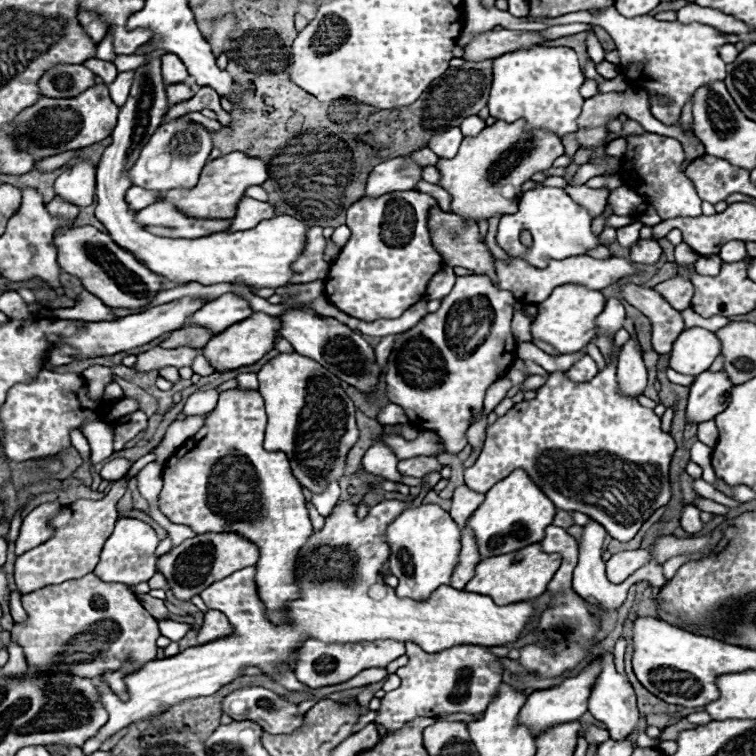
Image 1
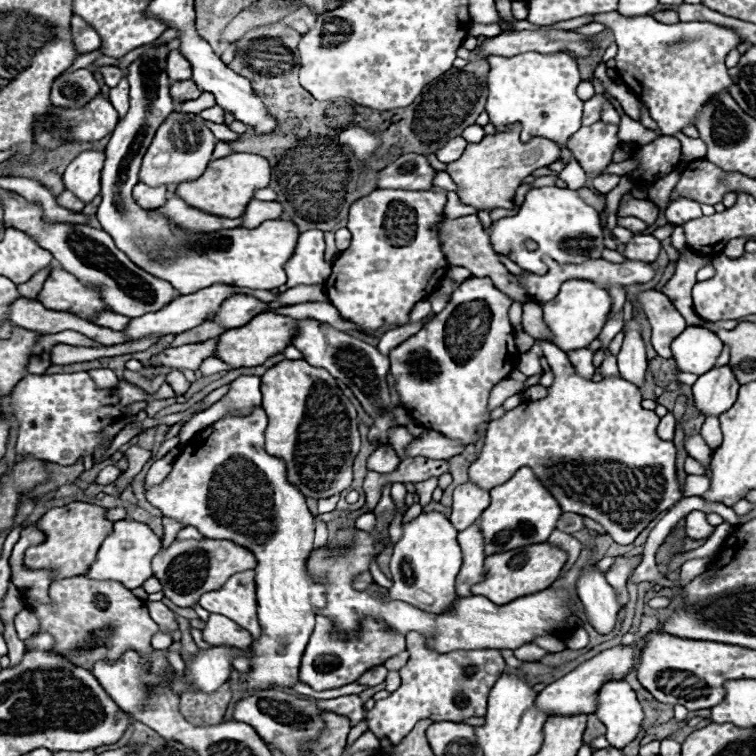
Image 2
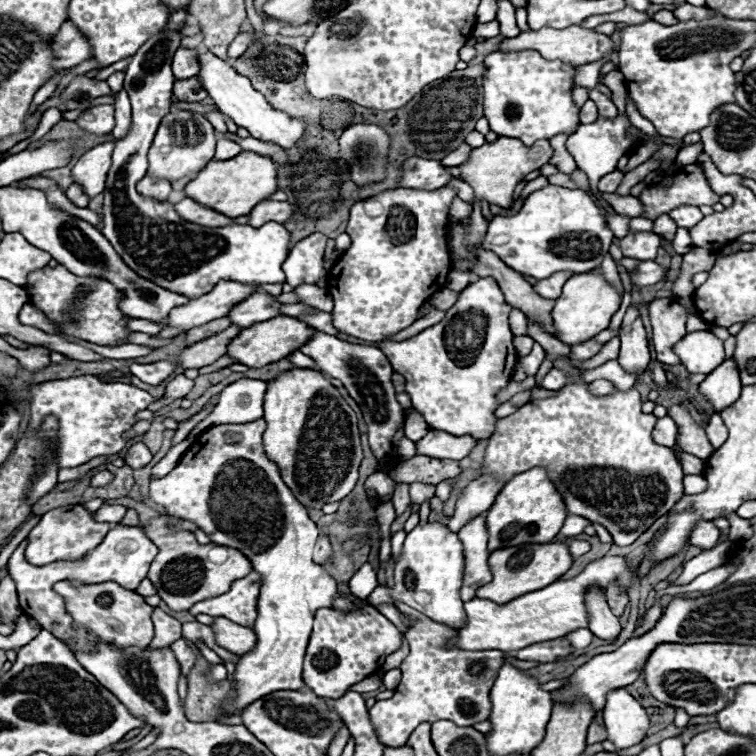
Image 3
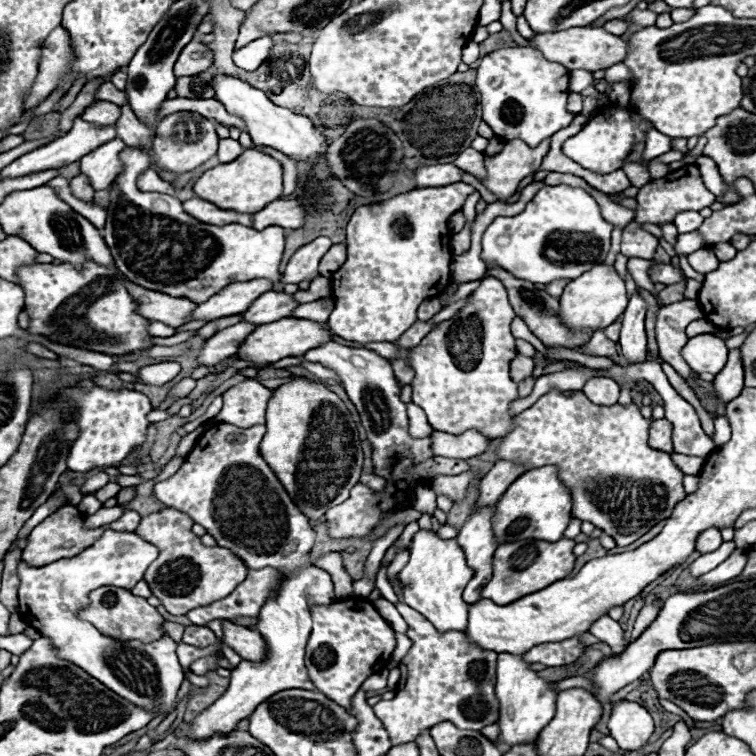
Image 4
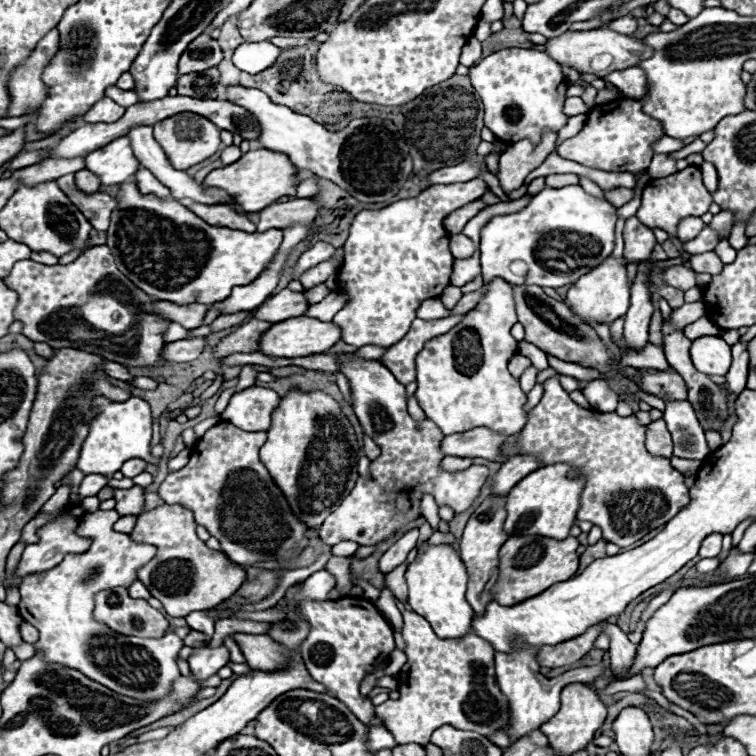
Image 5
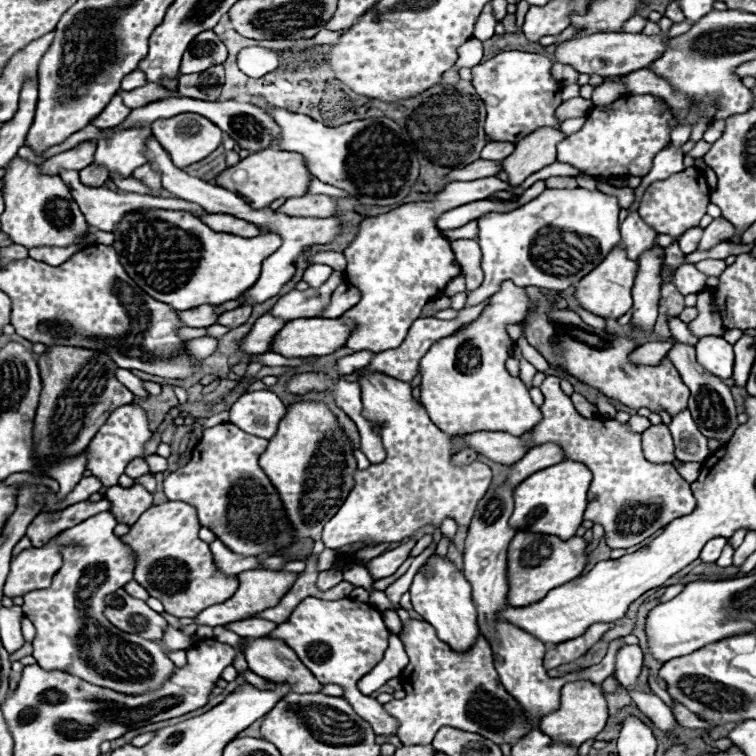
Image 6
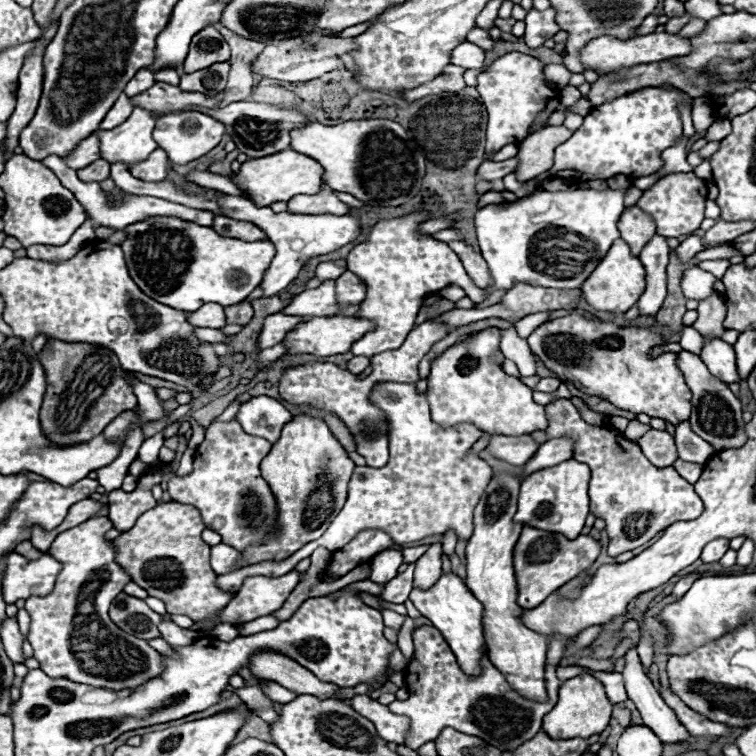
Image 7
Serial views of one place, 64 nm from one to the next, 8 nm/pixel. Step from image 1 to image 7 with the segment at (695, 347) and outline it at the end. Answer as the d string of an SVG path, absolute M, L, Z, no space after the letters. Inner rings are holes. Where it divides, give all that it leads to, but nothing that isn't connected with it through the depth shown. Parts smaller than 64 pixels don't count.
M720 338L706 344L702 348L700 358L708 366L708 370L716 378L720 378L722 382L726 382L726 384L740 384L742 382L740 376L738 376L738 370L736 370L734 348L730 344L726 344L726 342L722 342Z

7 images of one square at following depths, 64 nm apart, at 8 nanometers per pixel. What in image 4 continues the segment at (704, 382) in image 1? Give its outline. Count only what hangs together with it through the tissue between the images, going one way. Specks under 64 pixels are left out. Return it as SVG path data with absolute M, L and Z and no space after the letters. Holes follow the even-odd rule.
M738 348L730 350L728 364L720 374L716 374L712 388L720 398L720 402L730 402L732 398L740 396L740 390L744 388L744 366L742 366L742 356Z

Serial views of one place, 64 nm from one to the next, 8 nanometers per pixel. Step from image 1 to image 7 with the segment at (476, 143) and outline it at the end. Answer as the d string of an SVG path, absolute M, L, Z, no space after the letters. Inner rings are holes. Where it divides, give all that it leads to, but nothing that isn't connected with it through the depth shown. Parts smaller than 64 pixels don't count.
M548 126L542 130L532 132L518 148L520 166L514 172L520 182L532 180L538 174L546 172L554 164L554 150L560 146L560 142L566 142L574 130L566 126Z

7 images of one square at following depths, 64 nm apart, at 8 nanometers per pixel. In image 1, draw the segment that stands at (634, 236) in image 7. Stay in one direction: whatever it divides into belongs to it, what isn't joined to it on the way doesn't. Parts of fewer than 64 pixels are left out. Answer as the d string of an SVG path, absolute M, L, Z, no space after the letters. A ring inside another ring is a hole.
M640 238L634 246L630 246L630 260L638 264L656 264L662 256L662 248L652 238Z

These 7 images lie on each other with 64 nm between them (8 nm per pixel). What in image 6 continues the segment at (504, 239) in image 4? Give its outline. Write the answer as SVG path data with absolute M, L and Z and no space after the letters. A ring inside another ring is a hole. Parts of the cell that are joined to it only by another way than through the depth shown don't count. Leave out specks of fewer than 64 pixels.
M544 190L538 198L530 200L522 206L522 214L484 214L478 218L478 244L482 248L482 270L484 270L484 282L474 292L468 292L466 308L480 304L482 300L490 298L500 288L500 282L512 280L516 286L536 286L536 288L548 288L548 290L566 290L570 286L576 286L582 276L586 276L592 268L596 268L606 254L620 242L618 232L618 198L602 194L598 190Z

